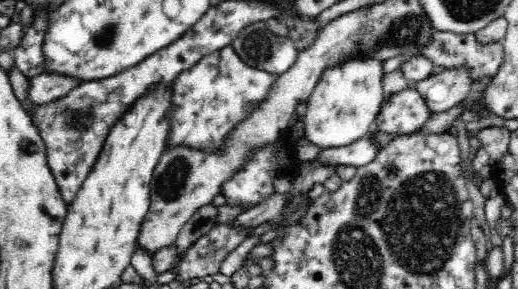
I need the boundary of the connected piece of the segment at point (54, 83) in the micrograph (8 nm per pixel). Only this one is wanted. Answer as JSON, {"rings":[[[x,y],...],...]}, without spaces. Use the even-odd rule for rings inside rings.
{"rings":[[[43,72],[32,78],[28,77],[26,101],[40,106],[68,94],[72,88],[76,88],[78,85],[78,82],[74,82],[72,78],[63,78],[62,75],[50,75]]]}

